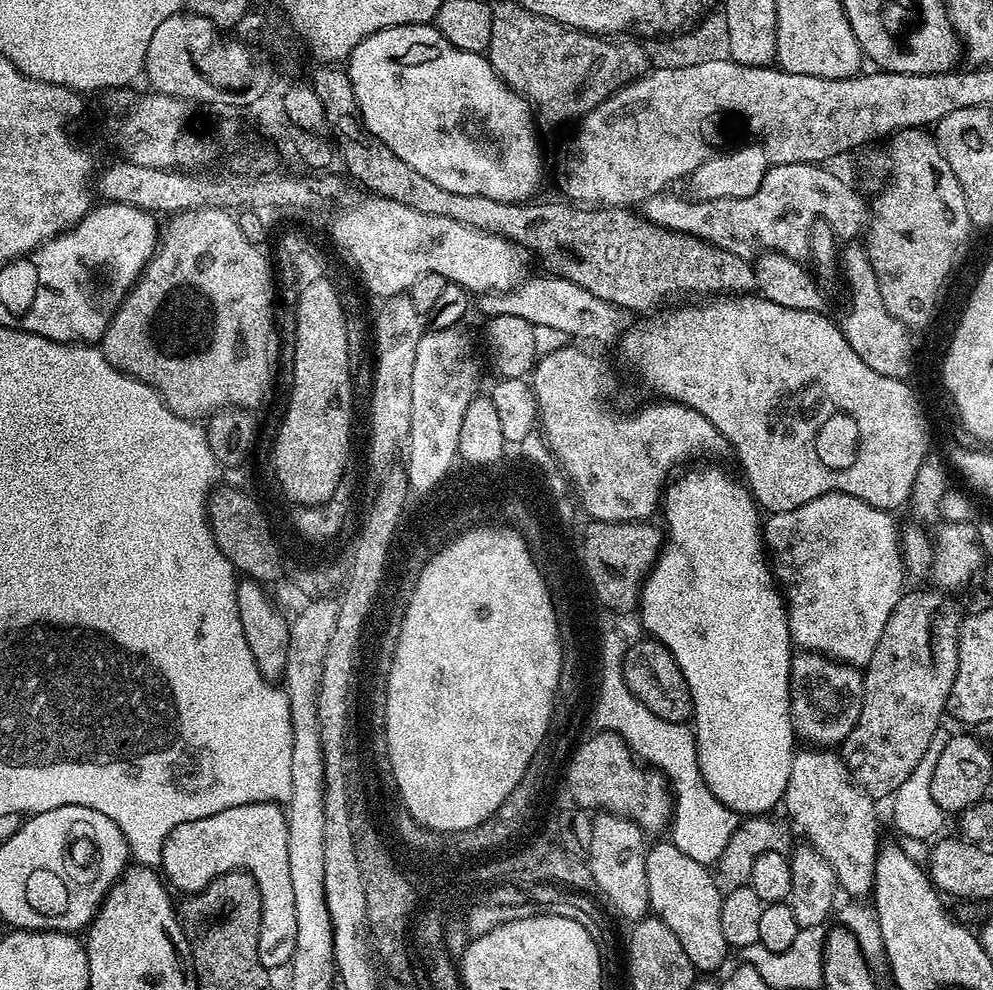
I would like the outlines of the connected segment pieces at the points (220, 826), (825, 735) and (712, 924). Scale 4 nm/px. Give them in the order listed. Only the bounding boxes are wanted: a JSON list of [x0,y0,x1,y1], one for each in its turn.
[[159,803,298,970],[791,650,864,748],[644,842,730,974]]

